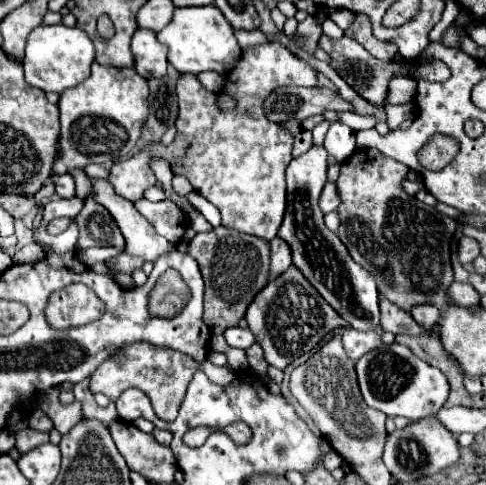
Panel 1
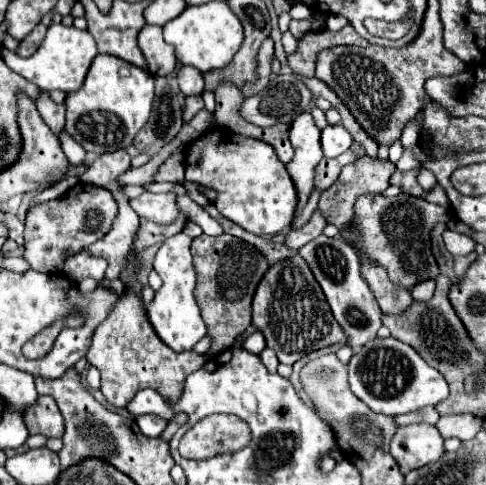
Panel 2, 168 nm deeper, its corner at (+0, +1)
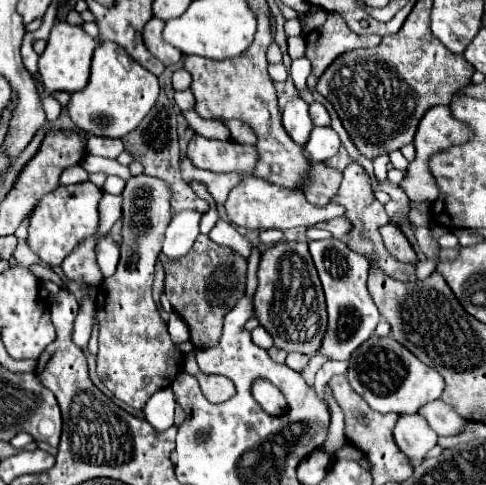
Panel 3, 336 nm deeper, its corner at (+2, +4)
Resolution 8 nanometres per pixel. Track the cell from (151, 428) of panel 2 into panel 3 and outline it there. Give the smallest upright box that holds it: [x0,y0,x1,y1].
[144,387,176,431]

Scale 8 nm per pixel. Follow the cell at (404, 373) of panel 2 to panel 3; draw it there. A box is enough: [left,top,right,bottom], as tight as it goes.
[348,335,444,413]

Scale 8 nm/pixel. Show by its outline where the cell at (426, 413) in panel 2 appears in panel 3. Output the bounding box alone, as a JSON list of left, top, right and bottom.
[418,399,470,437]

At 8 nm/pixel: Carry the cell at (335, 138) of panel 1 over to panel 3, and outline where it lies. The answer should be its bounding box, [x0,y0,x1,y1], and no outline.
[304,127,340,161]

